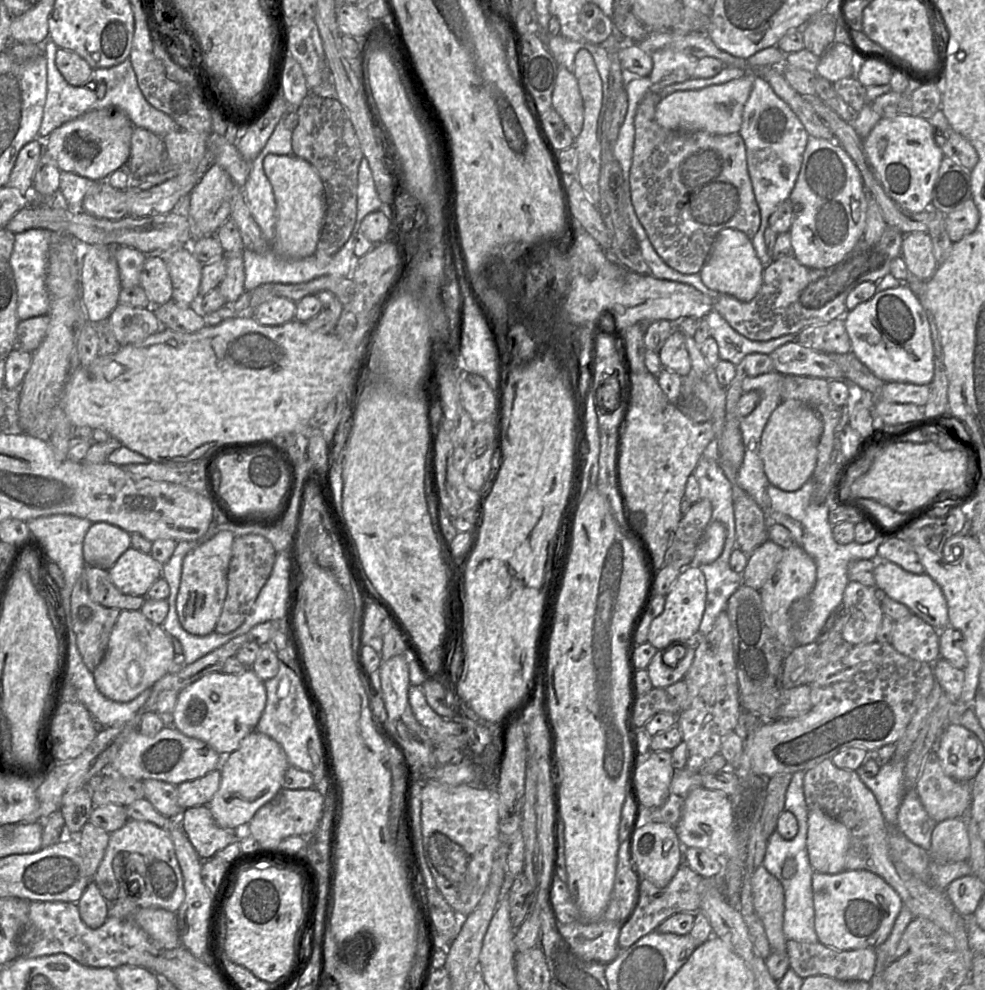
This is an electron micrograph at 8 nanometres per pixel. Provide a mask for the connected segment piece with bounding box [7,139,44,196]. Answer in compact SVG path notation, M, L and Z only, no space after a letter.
M34 139L20 150L10 173L8 186L17 189L21 195L32 194L33 177L44 151L44 141Z

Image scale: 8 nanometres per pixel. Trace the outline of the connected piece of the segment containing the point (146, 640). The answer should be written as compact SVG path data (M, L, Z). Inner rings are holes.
M122 610L110 635L105 655L93 672L98 690L110 700L126 703L152 688L168 674L175 657L172 638L162 625L151 622L140 610Z

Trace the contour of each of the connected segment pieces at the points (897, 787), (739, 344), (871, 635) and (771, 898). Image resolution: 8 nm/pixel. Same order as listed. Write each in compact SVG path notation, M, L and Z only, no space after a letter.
M867 753L855 772L875 797L887 826L897 826L897 812L905 794L903 789L905 762L889 761L880 767L875 776L867 776L863 764L868 758L872 758L872 753Z
M715 310L705 316L709 325L710 337L718 345L719 358L739 368L743 358L751 353L770 354L778 347L796 341L796 335L787 334L768 341L754 341L746 338L733 329L730 324Z
M849 581L844 593L839 611L845 616L841 629L843 640L850 644L868 644L876 641L876 634L884 616L880 601L876 598L876 587L868 587L856 581Z
M760 866L751 877L755 910L762 922L771 952L786 952L783 933L784 890L780 881Z

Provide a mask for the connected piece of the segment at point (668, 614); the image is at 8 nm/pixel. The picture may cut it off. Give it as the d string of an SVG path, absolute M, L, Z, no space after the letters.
M690 564L681 570L668 594L662 613L651 622L648 630L648 642L657 650L665 650L676 642L685 642L698 630L706 604L706 580L699 565Z

